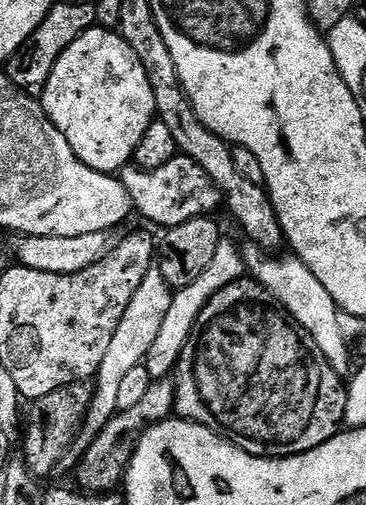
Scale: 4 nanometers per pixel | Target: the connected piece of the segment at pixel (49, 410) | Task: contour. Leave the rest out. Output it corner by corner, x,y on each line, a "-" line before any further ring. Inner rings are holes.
86,383
66,384
64,388
53,390
53,394
45,394
45,398
34,401
30,405
32,424
27,428
27,441
23,444
22,459
36,478
50,477
62,456
73,446
78,432
82,428
83,419
90,408
92,389

